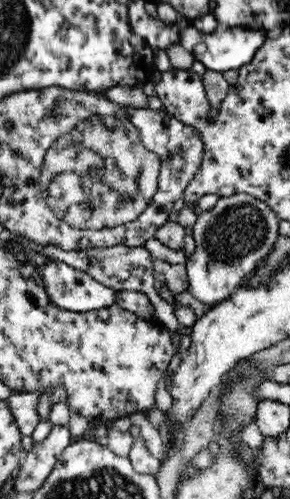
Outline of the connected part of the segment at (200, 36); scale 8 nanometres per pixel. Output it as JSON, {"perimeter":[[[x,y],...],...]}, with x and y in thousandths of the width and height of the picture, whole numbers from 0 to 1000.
{"perimeter":[[[752,48],[738,64],[703,66],[693,60],[679,60],[669,50],[659,50],[624,62],[617,86],[652,106],[662,106],[679,122],[700,126],[710,138],[769,146],[793,138],[821,140],[834,130],[859,126],[876,116],[876,106],[907,90],[917,78],[917,64],[886,58],[790,56]]]}

